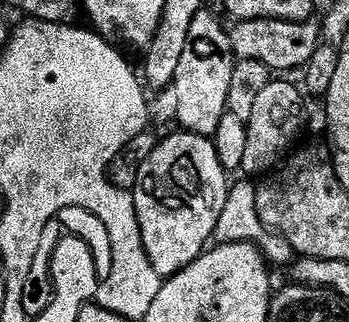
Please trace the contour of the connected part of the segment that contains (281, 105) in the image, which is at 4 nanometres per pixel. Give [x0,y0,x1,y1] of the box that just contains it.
[240,80,305,176]

